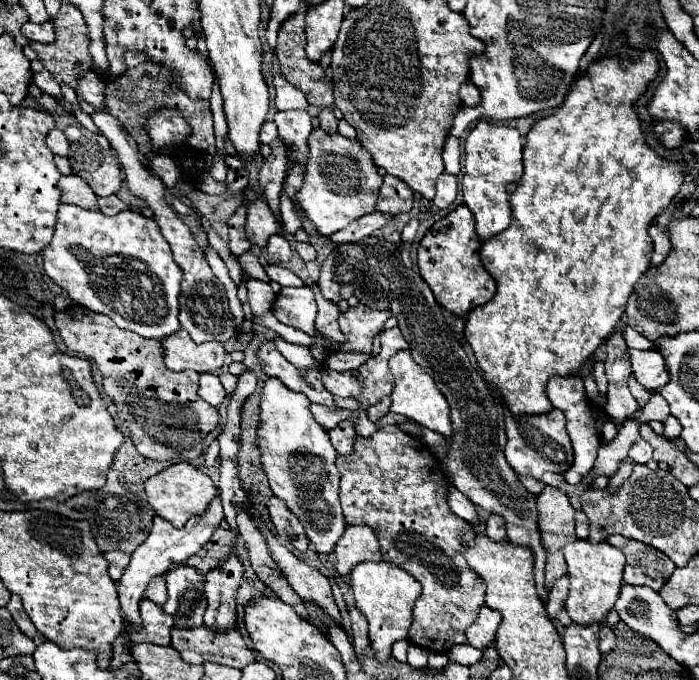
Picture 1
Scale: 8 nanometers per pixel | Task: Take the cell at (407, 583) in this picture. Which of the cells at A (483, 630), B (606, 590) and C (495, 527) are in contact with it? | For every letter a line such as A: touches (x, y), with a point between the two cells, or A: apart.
A: apart
B: apart
C: apart

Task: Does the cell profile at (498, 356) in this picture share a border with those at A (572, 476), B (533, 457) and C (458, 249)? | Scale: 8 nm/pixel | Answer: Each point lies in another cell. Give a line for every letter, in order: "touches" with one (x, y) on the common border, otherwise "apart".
A: touches (547, 383)
B: touches (529, 415)
C: touches (491, 278)

